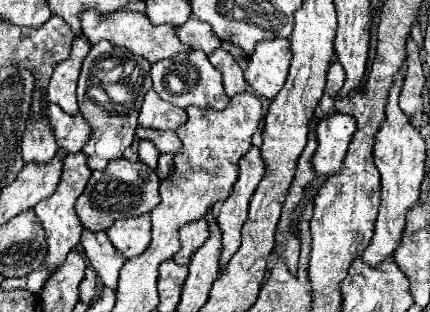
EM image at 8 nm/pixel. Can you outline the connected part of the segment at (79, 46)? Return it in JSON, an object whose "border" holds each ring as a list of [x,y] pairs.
{"border":[[[77,36],[73,40],[71,56],[65,62],[55,66],[53,76],[49,80],[49,86],[47,86],[47,100],[53,102],[53,104],[59,104],[69,114],[77,114],[79,112],[75,88],[77,88],[81,64],[83,64],[85,56],[89,54],[89,48],[91,46],[85,40],[85,36]]]}

